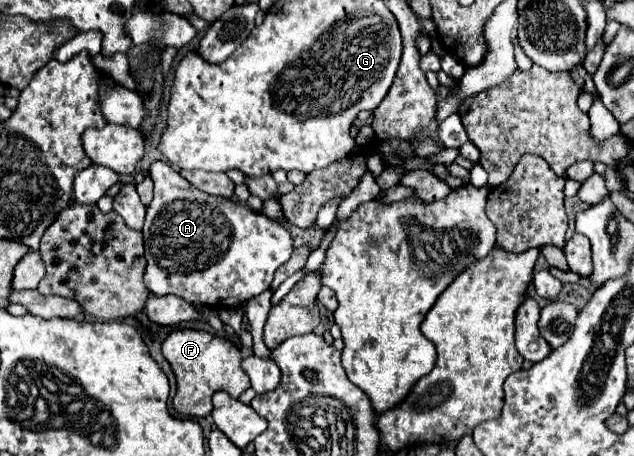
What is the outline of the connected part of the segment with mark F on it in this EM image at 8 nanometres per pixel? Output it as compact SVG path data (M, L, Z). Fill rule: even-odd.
M178 329L172 331L162 343L162 355L170 363L176 375L176 395L174 395L174 409L188 417L208 417L212 413L212 395L216 391L226 391L232 397L240 397L242 391L250 387L248 375L244 375L240 363L242 353L240 349L218 335L212 335L202 329Z

